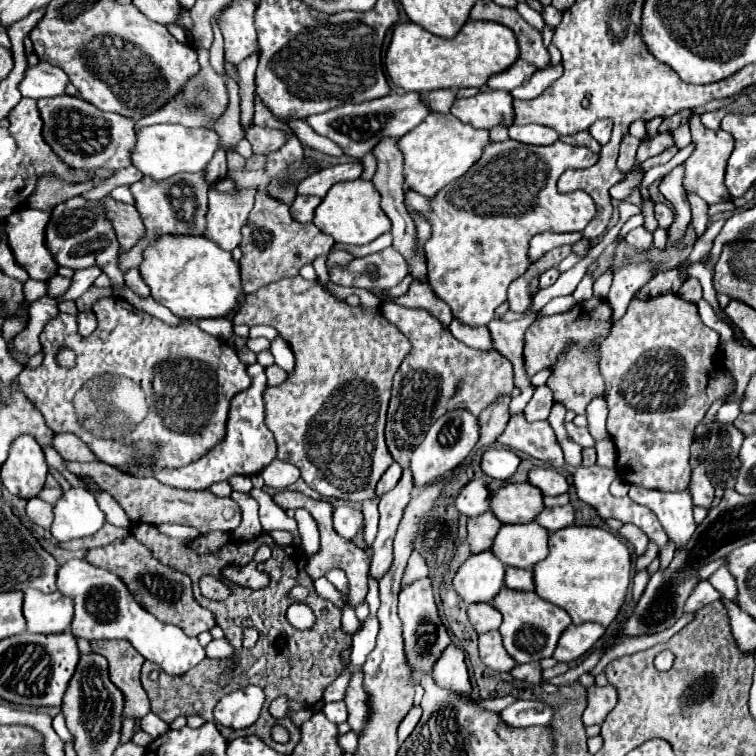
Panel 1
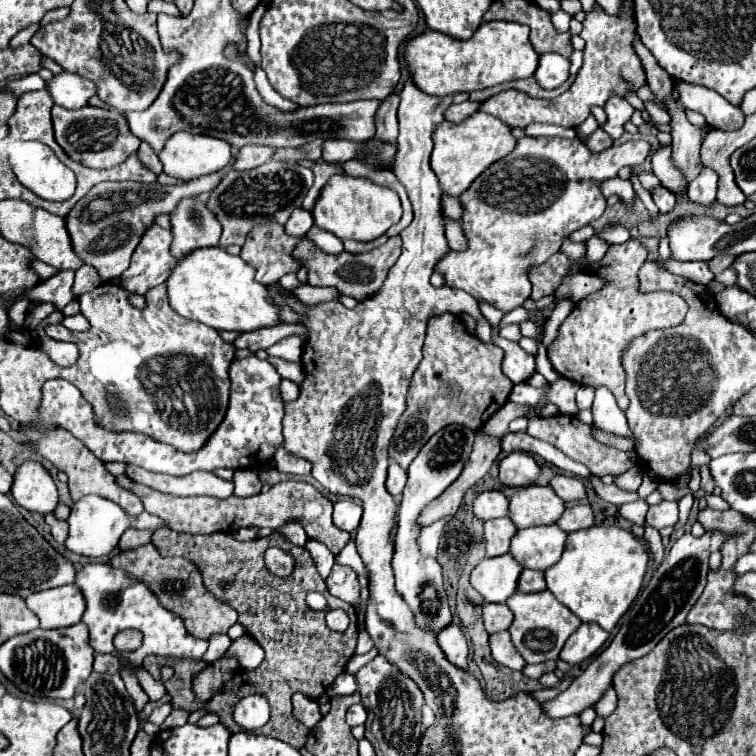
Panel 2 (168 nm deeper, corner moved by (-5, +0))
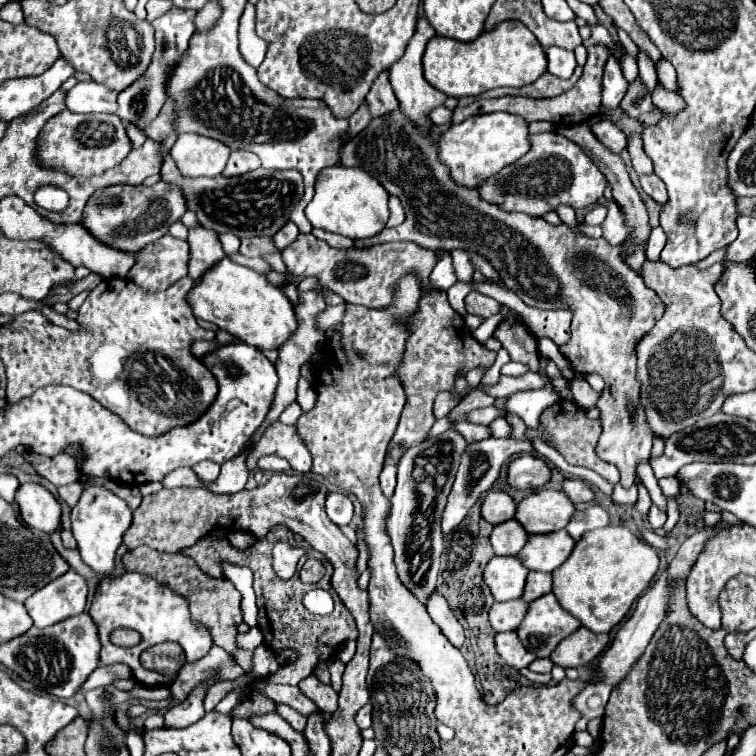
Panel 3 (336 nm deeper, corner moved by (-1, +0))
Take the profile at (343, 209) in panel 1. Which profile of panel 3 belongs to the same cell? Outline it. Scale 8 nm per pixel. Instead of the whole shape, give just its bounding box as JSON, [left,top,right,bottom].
[305,166,389,240]

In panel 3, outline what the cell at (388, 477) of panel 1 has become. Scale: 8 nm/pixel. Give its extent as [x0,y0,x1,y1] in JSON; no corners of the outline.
[379,462,397,498]

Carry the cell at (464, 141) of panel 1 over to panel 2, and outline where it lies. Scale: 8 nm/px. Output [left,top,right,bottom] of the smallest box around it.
[431,112,517,196]

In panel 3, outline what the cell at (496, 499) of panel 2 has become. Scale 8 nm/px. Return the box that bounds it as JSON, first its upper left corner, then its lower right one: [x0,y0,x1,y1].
[481,490,517,526]

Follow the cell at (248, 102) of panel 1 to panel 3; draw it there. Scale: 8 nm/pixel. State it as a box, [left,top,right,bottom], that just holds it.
[81,182,187,254]

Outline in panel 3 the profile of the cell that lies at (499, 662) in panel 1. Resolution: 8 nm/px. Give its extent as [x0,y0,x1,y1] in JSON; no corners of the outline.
[495,632,535,670]

